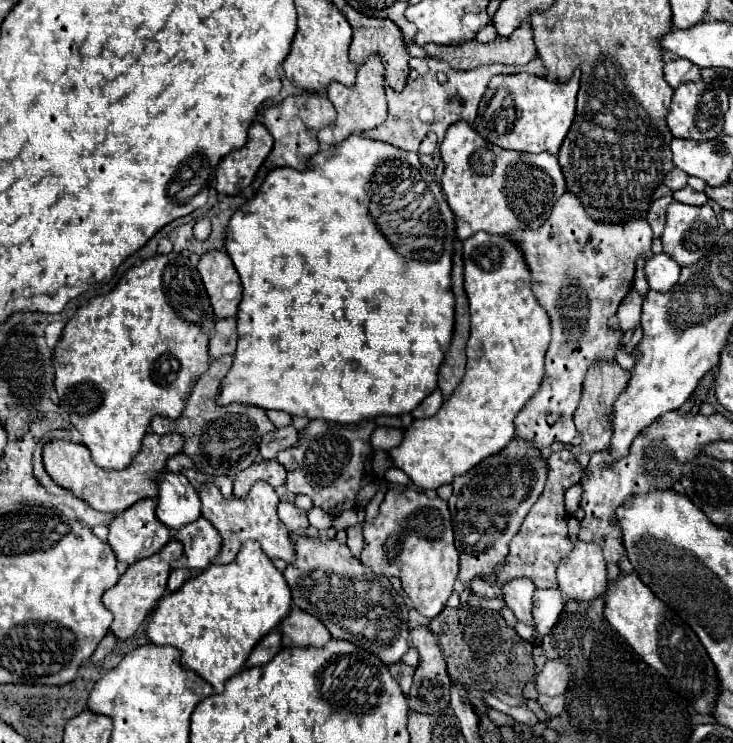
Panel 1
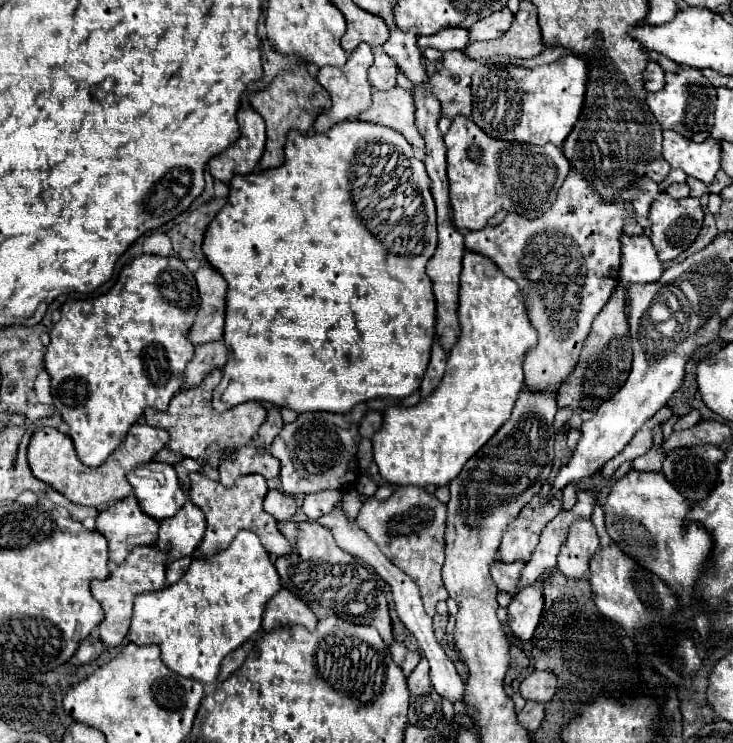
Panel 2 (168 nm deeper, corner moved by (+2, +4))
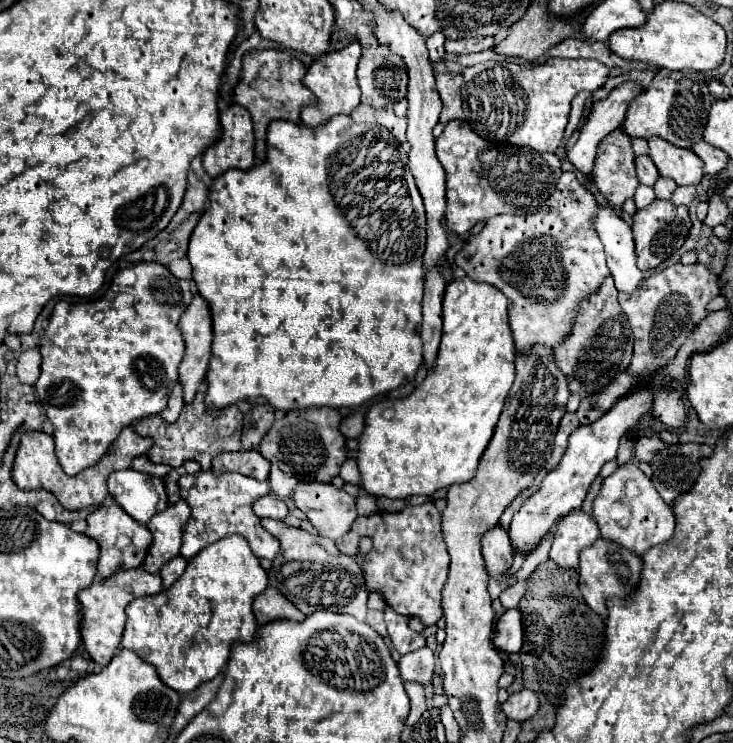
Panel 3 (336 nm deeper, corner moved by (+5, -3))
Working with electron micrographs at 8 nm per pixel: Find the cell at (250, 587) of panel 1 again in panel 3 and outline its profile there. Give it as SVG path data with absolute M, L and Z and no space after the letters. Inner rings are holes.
M229 535L211 547L205 547L189 561L185 573L155 597L139 597L127 605L127 625L121 639L125 649L135 651L141 659L157 667L163 683L173 687L177 693L187 695L199 683L211 681L229 661L231 647L235 643L249 643L257 631L253 615L253 599L267 589L267 573L259 559L253 555L249 543L241 535Z

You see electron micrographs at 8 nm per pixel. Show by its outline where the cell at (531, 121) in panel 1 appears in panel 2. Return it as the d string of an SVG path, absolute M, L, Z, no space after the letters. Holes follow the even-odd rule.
M566 54L552 64L536 68L490 58L472 76L472 120L498 140L518 140L538 146L552 142L562 146L582 112L586 80L586 60L578 58L578 54Z

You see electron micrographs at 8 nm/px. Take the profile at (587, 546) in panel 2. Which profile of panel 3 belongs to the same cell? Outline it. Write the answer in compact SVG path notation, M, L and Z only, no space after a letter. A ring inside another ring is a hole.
M573 511L561 521L549 557L551 561L559 563L559 567L577 569L579 553L585 547L591 547L597 539L599 539L599 527L595 519L583 511Z

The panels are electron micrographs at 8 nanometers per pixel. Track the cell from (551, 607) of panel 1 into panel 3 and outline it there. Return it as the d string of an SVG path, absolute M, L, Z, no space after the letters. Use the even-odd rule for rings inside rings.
M507 609L493 633L493 645L507 653L519 653L523 647L523 623L521 623L521 611L519 609Z

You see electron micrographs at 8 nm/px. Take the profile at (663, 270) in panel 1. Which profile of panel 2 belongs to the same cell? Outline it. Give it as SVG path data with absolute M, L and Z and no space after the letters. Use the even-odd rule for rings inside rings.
M622 232L622 260L620 260L620 282L630 284L648 284L660 278L662 264L656 256L656 250L646 234L630 236Z

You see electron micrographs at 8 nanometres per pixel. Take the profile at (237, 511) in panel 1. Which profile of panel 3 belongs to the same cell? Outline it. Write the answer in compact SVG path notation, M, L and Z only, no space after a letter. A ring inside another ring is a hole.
M201 471L199 475L181 475L179 487L181 487L181 497L191 507L191 519L185 527L183 547L181 547L181 555L187 561L191 561L203 547L207 547L219 539L225 539L231 533L243 535L259 559L269 559L269 561L275 559L275 555L281 549L279 541L263 529L261 519L253 511L255 499L269 493L267 481L255 481L251 477L237 475L237 473L227 473L221 477L215 477L211 471Z

